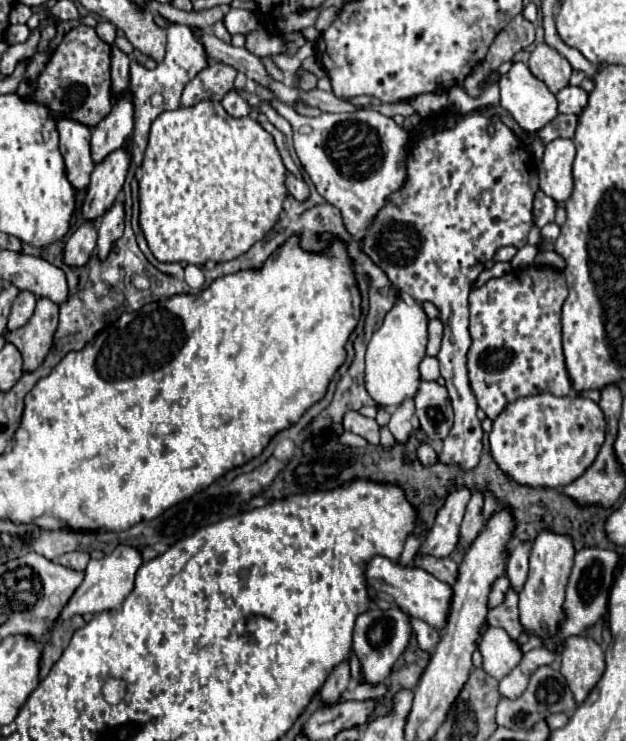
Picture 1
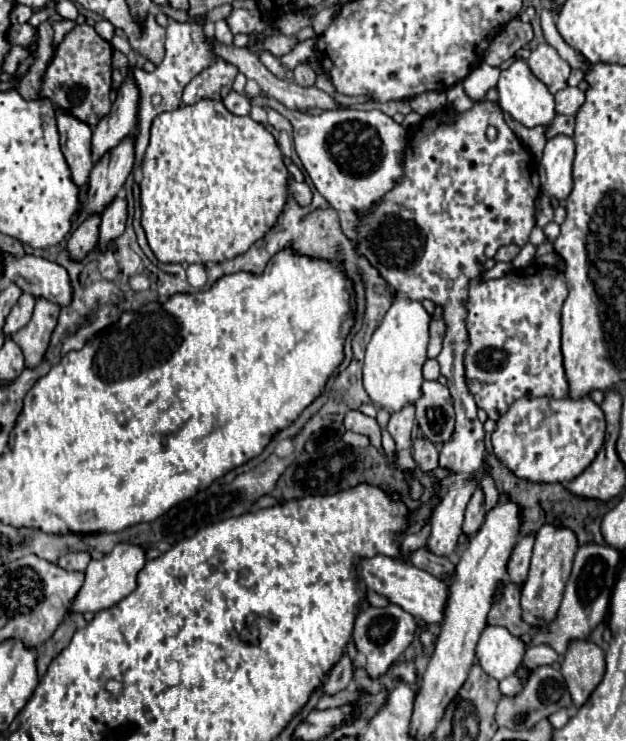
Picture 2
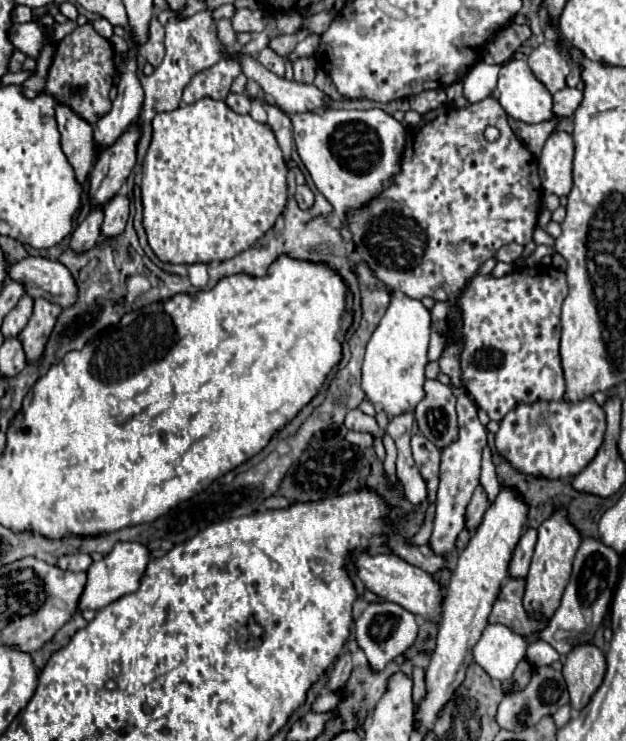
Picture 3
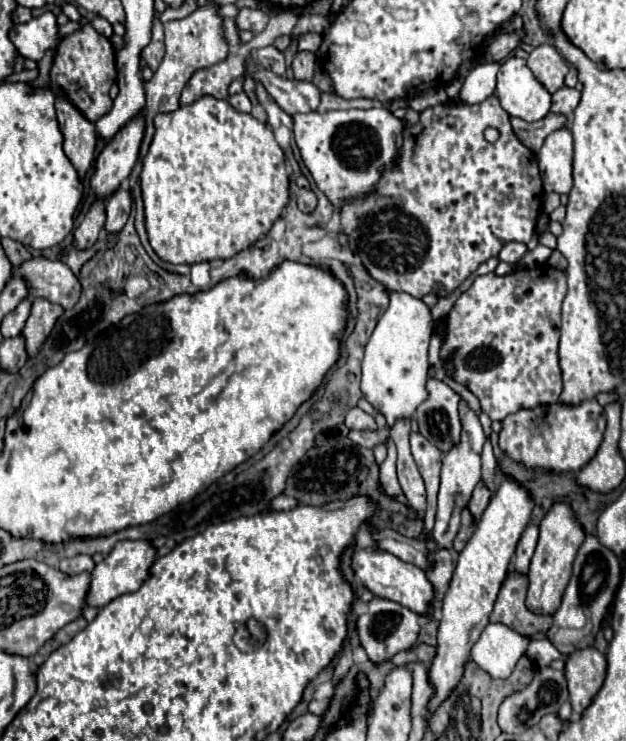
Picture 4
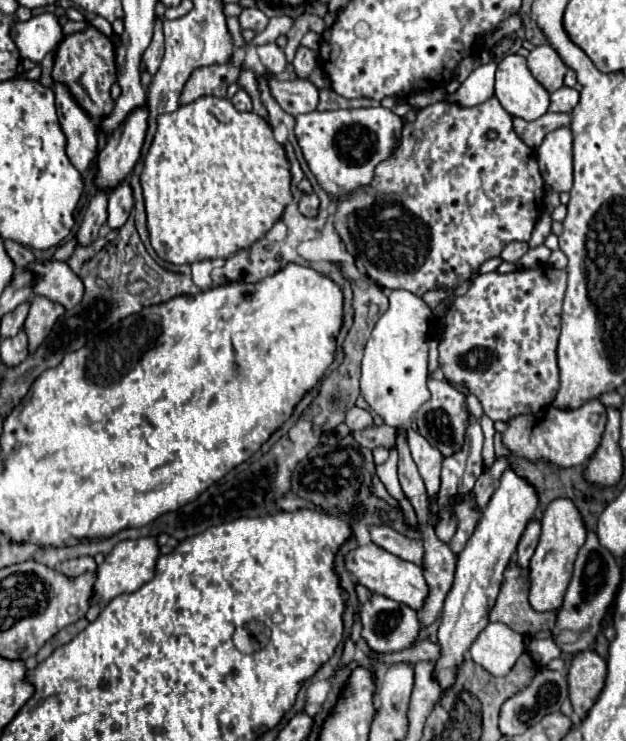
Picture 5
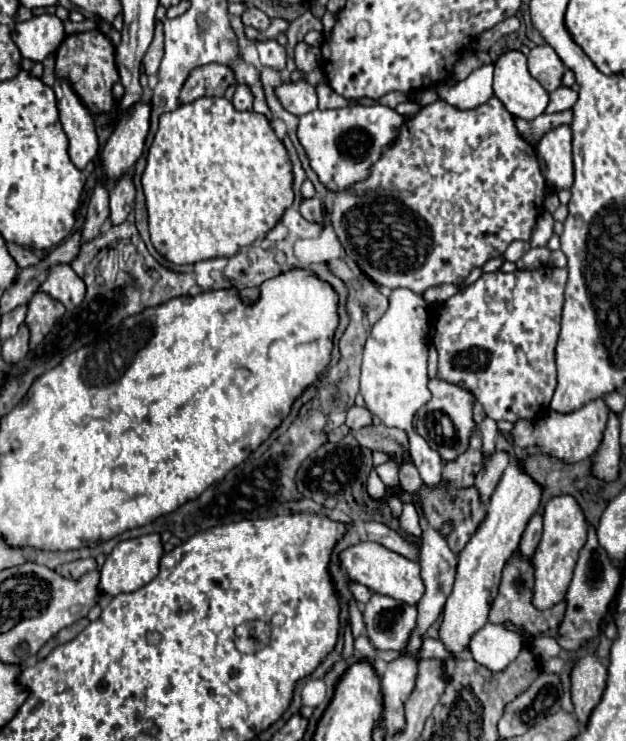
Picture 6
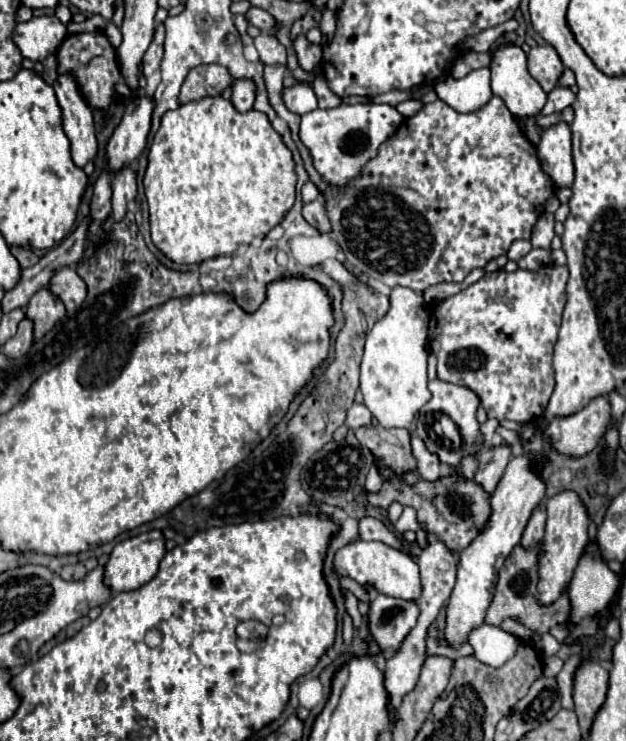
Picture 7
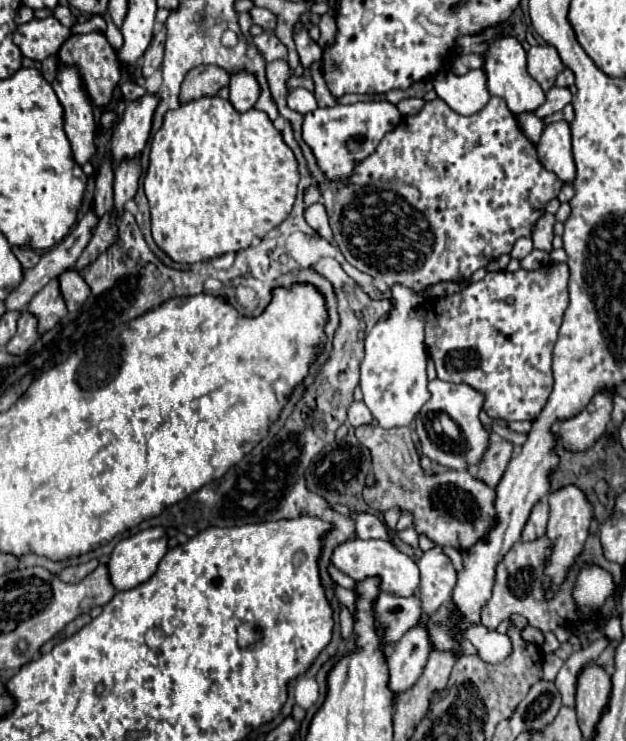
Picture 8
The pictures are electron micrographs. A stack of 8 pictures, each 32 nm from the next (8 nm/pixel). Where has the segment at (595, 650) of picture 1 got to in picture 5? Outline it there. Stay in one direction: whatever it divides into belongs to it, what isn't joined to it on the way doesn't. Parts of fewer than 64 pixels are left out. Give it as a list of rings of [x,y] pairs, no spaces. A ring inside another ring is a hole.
[[[586,650],[574,656],[568,670],[568,690],[574,714],[584,720],[598,700],[606,682],[606,662],[596,652]]]

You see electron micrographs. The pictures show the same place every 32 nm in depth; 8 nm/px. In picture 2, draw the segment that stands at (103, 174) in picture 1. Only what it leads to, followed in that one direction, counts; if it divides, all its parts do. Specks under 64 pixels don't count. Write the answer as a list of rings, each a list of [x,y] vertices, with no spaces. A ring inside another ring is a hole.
[[[128,134],[122,138],[118,146],[108,150],[92,168],[88,182],[88,202],[86,210],[102,212],[120,192],[128,174],[134,166],[134,140],[136,134]]]

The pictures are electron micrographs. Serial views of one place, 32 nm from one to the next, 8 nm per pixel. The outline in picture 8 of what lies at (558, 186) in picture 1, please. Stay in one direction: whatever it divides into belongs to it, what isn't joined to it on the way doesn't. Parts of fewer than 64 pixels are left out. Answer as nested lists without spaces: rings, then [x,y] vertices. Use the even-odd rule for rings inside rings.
[[[566,120],[546,124],[536,148],[544,168],[552,170],[564,184],[573,183],[576,166],[570,144],[570,126]]]

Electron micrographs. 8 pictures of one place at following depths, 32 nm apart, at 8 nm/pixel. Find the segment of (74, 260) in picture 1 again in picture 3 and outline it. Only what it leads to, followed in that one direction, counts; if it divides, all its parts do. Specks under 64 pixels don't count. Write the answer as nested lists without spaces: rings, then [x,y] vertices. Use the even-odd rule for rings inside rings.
[[[102,206],[92,208],[90,214],[84,218],[84,222],[72,232],[72,240],[70,240],[72,250],[76,250],[76,252],[90,250],[96,244],[98,236],[100,236],[102,222],[104,222],[104,210],[102,210]]]

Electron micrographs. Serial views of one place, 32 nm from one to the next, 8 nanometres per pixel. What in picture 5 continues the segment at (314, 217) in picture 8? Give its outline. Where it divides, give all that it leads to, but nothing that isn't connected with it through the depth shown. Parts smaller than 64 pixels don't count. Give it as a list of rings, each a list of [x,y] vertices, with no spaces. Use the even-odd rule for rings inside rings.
[[[302,194],[302,198],[300,198],[300,212],[306,218],[314,218],[314,216],[318,216],[318,204],[320,204],[320,200],[318,200],[316,194],[310,194],[310,196]]]

